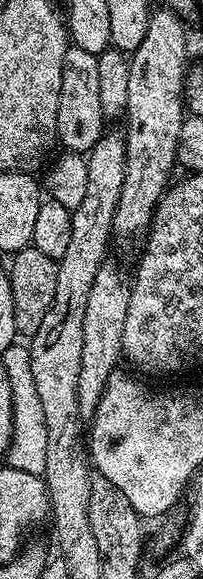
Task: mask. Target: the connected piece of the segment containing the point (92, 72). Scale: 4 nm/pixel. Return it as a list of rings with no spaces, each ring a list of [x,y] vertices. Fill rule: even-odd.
[[[73,45],[67,46],[64,53],[64,69],[60,81],[60,109],[56,109],[56,129],[58,143],[67,152],[88,153],[104,133],[97,60],[98,56]]]

